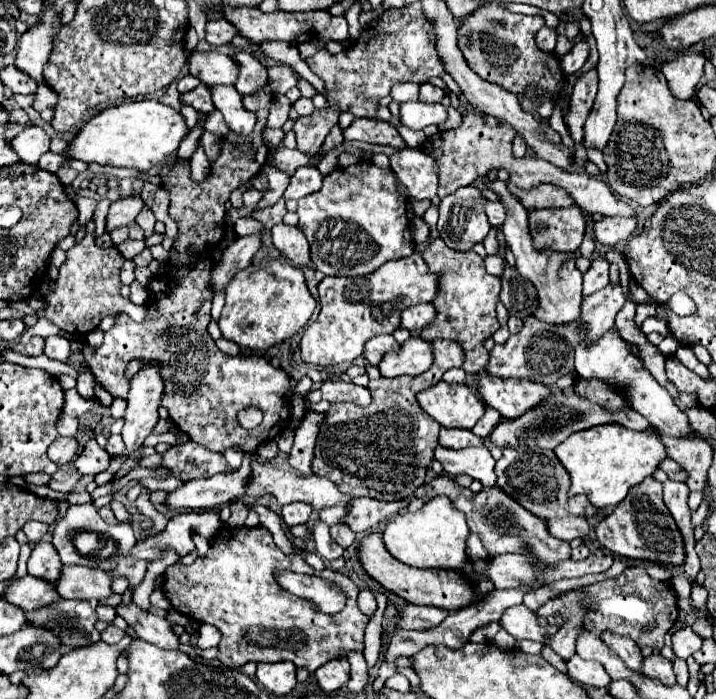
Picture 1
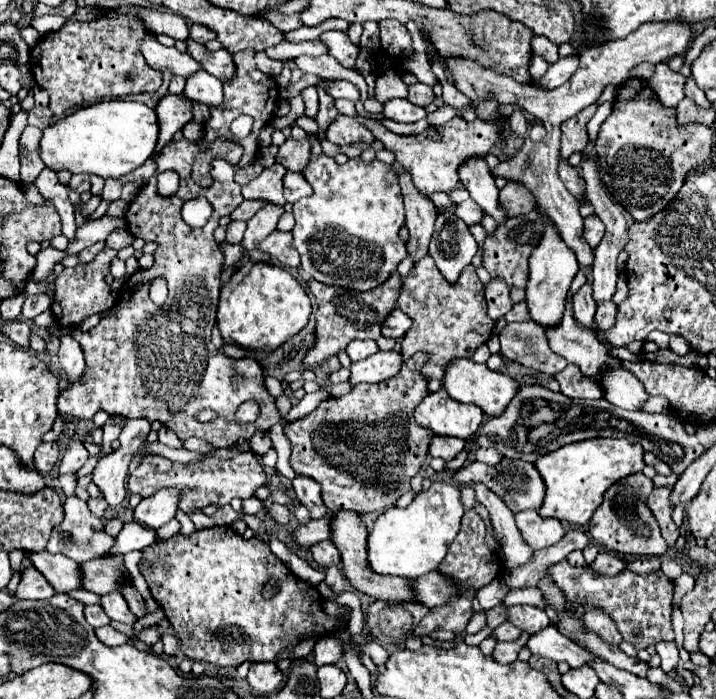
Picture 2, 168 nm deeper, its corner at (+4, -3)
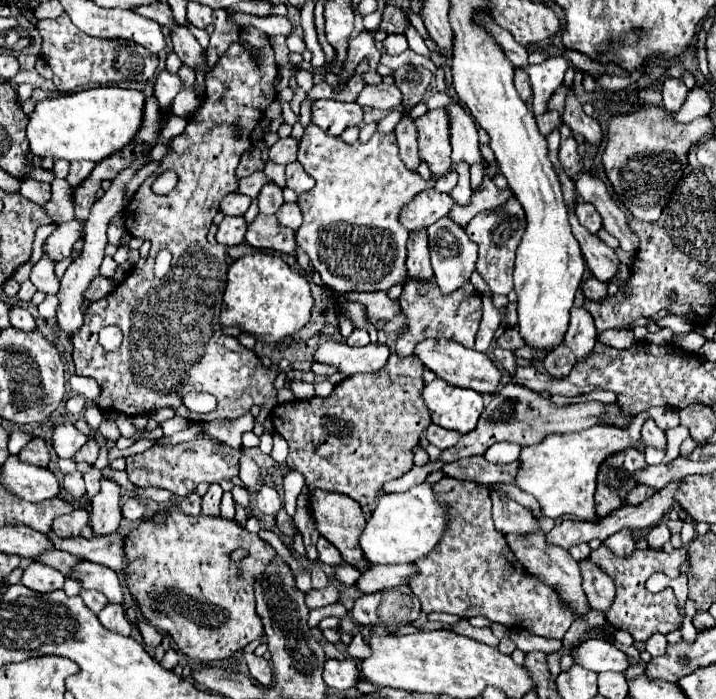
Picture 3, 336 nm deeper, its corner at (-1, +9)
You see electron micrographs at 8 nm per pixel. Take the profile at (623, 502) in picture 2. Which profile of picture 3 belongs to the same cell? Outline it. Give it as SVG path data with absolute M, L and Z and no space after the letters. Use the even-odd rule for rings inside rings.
M628 448L626 452L618 452L606 458L598 472L598 486L596 486L596 512L598 518L608 516L614 508L622 508L628 492L636 488L634 474L638 468L646 468L644 452L636 448Z

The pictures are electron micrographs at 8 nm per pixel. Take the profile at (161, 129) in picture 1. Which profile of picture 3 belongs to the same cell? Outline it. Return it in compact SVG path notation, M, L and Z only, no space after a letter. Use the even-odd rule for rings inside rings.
M92 88L70 96L42 100L28 118L26 136L30 150L36 156L48 156L52 160L102 162L106 156L120 152L134 140L144 120L144 100L140 90L124 88Z

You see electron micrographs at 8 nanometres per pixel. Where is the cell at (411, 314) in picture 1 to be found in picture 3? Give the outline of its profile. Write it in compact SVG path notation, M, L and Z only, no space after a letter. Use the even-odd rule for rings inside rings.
M350 292L348 300L364 304L372 324L378 324L380 320L392 322L398 314L402 314L398 300L392 300L388 292Z

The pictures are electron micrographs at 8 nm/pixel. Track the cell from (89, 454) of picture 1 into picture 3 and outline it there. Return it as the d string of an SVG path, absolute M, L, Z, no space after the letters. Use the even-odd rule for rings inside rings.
M60 424L54 428L52 446L58 458L74 458L74 454L88 442L88 438L74 428L74 424Z

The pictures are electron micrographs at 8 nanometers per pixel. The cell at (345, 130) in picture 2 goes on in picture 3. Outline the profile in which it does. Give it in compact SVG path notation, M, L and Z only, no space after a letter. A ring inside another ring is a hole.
M318 100L312 108L312 122L330 136L340 136L346 128L358 126L362 118L364 112L356 102L346 104L336 100Z

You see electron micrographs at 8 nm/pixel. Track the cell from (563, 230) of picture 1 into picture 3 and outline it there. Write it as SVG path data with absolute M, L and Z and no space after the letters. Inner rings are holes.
M508 200L504 206L496 210L480 212L466 226L468 236L478 244L476 270L484 276L494 294L508 294L514 286L514 252L522 240L524 230L526 230L526 212L522 212L522 204L518 204L516 200Z

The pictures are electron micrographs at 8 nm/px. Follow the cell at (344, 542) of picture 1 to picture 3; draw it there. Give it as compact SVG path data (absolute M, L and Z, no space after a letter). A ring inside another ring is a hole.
M320 536L320 540L318 540L316 546L318 546L318 558L320 558L322 562L326 562L326 564L330 564L330 566L342 564L342 556L340 556L338 548L336 548L334 544L330 544L326 538Z

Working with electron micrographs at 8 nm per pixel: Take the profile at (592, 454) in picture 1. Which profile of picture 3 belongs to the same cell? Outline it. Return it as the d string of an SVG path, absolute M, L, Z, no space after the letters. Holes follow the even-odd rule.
M642 412L634 416L632 424L628 428L616 428L616 426L604 426L598 424L584 432L574 434L552 434L546 436L544 442L538 446L526 446L520 454L520 470L516 478L516 486L524 492L530 492L540 508L542 514L548 518L578 518L578 520L594 520L594 484L598 476L598 468L606 456L612 456L614 452L622 452L626 448L634 448L640 438L640 428L644 420L648 418L648 412Z

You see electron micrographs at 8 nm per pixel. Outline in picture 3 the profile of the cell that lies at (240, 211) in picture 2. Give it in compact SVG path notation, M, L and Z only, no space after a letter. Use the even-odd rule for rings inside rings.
M234 192L234 194L228 194L226 200L222 200L222 206L220 210L224 214L232 214L232 216L244 216L246 210L250 208L252 204L252 198L248 196L242 196L240 192Z

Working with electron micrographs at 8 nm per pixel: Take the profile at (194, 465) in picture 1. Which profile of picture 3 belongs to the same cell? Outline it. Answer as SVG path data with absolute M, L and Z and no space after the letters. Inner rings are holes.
M210 438L202 440L190 440L178 446L158 446L154 444L142 454L134 454L126 458L126 472L128 478L140 486L140 488L164 488L170 490L176 496L188 496L196 490L200 482L220 482L220 480L232 480L240 472L240 456L242 450L230 448L226 444L220 444Z

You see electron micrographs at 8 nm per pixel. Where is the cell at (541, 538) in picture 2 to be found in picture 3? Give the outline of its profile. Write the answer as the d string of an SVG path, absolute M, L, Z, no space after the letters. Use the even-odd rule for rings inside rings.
M492 492L492 516L496 530L502 534L518 534L518 536L528 536L530 532L540 532L540 522L534 516L532 510L520 506L518 502L510 500L508 496L500 492Z

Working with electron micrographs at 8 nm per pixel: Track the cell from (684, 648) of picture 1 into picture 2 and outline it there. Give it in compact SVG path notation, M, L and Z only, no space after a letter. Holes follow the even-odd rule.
M657 642L657 644L655 644L655 650L657 650L657 656L661 658L661 668L663 668L665 672L669 672L669 668L677 666L677 662L679 662L679 652L677 652L675 642Z

